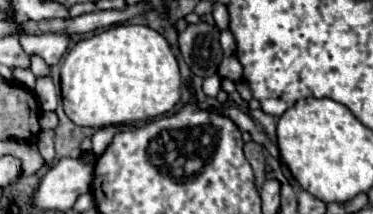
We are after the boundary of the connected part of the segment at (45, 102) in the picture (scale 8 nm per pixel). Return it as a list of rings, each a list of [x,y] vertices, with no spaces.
[[[50,76],[40,77],[36,80],[34,94],[44,112],[56,110],[59,103],[59,91]]]

